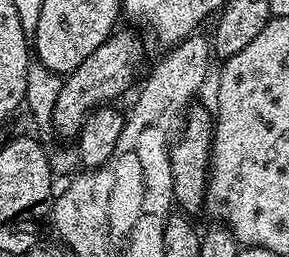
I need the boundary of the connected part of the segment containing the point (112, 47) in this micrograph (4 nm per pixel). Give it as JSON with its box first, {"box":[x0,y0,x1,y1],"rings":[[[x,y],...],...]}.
{"box":[51,29,144,141],"rings":[[[117,29],[112,32],[110,38],[102,41],[78,69],[74,69],[70,74],[63,76],[61,92],[54,103],[51,130],[56,130],[58,134],[65,135],[70,141],[75,140],[82,130],[84,122],[88,119],[88,114],[101,105],[111,104],[114,100],[131,85],[137,82],[141,74],[140,66],[144,63],[144,43],[132,31]]]}

